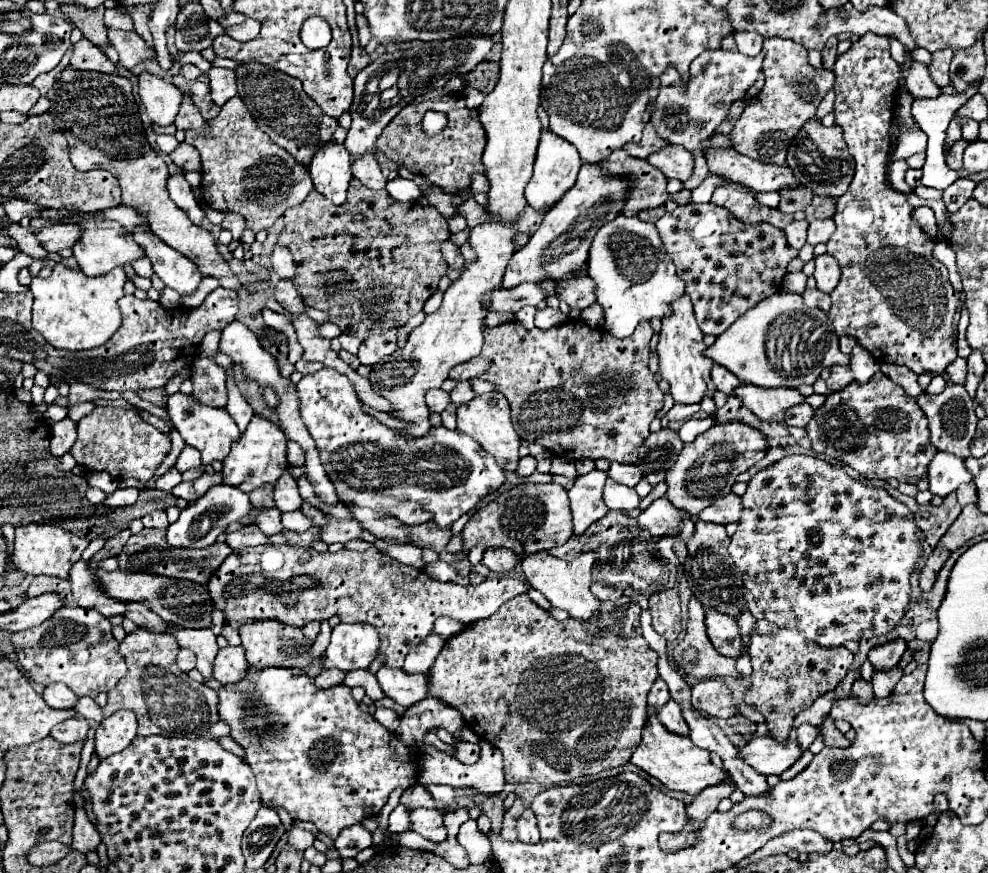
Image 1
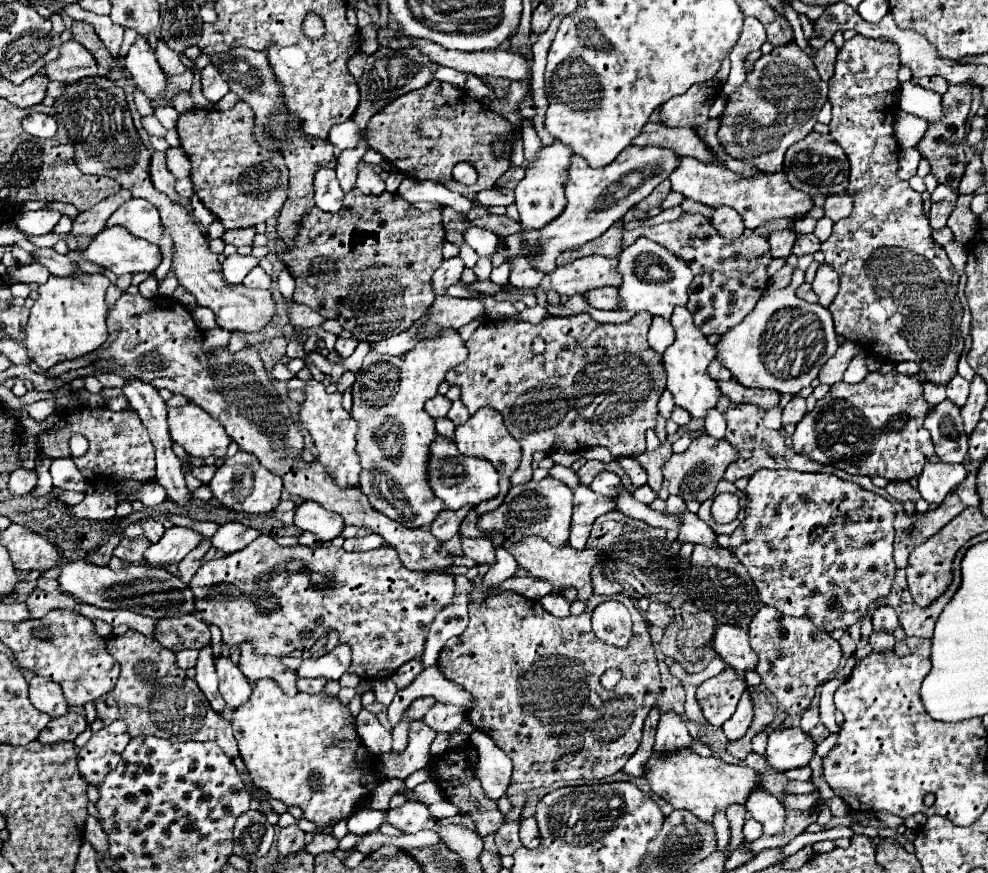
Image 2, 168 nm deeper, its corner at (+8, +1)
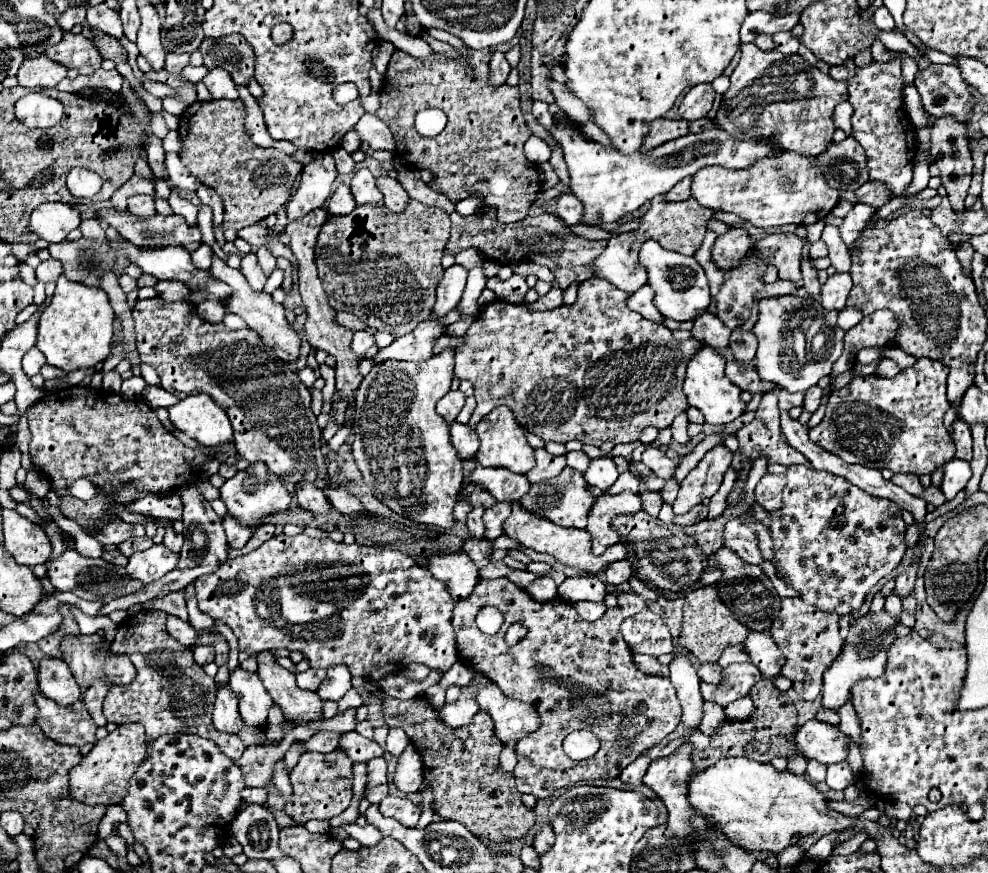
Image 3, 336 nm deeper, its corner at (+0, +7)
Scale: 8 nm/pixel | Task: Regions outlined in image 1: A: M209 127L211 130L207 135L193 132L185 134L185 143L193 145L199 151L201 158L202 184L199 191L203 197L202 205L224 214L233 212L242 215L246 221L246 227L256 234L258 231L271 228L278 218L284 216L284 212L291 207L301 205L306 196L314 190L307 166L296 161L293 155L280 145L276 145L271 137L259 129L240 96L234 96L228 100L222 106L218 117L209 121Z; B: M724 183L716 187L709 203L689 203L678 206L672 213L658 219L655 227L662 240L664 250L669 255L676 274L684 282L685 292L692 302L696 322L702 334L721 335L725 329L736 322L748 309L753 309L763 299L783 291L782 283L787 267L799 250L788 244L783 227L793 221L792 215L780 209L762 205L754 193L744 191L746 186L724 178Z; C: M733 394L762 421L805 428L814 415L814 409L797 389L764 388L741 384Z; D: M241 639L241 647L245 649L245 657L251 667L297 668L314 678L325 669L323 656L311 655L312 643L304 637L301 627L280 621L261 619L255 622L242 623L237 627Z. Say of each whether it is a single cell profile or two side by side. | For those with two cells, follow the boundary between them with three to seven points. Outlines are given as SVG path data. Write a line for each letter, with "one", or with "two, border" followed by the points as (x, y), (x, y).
A: one
B: two, border (710, 202), (720, 204), (744, 223), (765, 221), (782, 229)
C: two, border (804, 399), (785, 411), (783, 423)
D: one

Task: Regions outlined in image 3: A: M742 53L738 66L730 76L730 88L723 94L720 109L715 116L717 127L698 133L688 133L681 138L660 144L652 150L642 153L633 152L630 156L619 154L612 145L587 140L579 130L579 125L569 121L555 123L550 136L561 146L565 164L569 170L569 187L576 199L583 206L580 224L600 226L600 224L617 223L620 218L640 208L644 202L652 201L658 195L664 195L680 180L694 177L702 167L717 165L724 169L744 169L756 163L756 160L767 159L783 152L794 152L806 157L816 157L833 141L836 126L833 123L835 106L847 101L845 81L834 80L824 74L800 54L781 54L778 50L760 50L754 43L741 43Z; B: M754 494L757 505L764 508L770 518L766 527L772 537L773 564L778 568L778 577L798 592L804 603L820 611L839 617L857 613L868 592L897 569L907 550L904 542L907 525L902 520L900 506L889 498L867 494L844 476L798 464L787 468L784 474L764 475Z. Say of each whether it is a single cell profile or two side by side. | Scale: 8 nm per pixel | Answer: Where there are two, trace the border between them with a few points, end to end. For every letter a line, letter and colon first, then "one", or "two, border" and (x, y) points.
A: two, border (717, 127), (725, 130), (736, 140), (770, 142), (779, 152)
B: two, border (784, 474), (786, 483), (780, 492), (781, 506), (768, 512)

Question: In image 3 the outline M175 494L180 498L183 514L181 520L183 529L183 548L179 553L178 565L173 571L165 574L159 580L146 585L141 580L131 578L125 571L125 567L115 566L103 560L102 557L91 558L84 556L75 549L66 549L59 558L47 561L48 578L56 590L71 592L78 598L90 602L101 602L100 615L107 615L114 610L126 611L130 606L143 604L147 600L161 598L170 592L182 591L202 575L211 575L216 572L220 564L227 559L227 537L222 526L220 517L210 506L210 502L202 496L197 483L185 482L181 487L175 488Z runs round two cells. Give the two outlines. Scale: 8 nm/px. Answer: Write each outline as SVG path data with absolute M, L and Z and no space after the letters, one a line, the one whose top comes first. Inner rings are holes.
M185 482L181 487L175 488L175 494L180 498L183 514L181 520L184 525L183 529L183 548L179 553L178 565L173 571L165 574L159 580L152 581L142 590L137 590L133 594L128 594L120 598L116 598L102 606L99 610L100 615L107 615L114 610L126 611L130 606L136 604L143 604L147 600L161 598L161 596L168 595L170 592L182 591L192 582L202 575L211 575L216 572L220 564L225 563L227 559L227 551L229 549L227 544L227 537L222 526L222 517L220 517L210 506L210 502L202 496L198 489L197 483Z
M66 549L59 558L47 561L46 564L48 567L48 578L56 590L71 592L76 594L78 598L90 602L101 602L103 605L116 598L133 594L133 592L142 590L142 588L147 586L141 583L141 580L128 576L125 567L115 566L115 564L103 560L102 557L91 558L84 556L75 549Z

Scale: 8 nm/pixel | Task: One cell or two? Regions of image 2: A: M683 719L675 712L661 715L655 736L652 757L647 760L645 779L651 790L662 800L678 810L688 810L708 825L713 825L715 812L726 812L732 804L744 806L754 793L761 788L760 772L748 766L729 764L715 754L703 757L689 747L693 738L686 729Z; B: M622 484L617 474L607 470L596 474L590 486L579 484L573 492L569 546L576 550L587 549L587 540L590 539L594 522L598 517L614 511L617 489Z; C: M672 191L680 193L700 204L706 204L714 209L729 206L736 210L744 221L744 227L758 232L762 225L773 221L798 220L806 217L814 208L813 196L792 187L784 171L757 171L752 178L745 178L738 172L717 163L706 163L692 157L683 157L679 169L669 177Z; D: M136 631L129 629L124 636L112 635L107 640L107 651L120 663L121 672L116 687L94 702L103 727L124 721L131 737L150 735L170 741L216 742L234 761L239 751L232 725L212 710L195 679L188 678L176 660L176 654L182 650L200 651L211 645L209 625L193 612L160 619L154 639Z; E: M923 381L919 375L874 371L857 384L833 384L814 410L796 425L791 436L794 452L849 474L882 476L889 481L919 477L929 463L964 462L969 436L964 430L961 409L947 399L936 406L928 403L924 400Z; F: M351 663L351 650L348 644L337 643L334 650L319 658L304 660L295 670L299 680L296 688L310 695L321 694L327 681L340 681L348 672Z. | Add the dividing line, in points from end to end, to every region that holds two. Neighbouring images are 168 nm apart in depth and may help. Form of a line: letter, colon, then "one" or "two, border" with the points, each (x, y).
A: two, border (689, 747), (674, 753), (653, 753)
B: two, border (589, 486), (593, 491), (609, 494), (615, 500)
C: one
D: two, border (154, 640), (166, 647), (177, 652)
E: two, border (935, 406), (924, 419), (923, 425), (930, 435), (935, 454), (940, 460)
F: two, border (299, 679), (321, 676), (326, 681)

